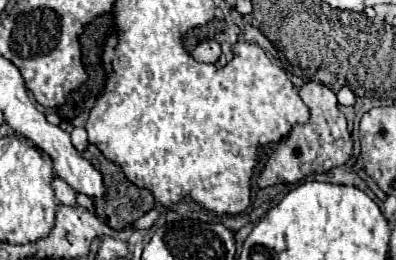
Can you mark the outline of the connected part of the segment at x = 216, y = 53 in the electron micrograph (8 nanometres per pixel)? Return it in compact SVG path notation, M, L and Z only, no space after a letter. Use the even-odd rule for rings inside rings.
M206 40L206 42L200 42L196 46L196 50L192 52L192 56L198 60L198 62L206 62L206 64L216 64L218 58L220 58L220 44L216 40Z

